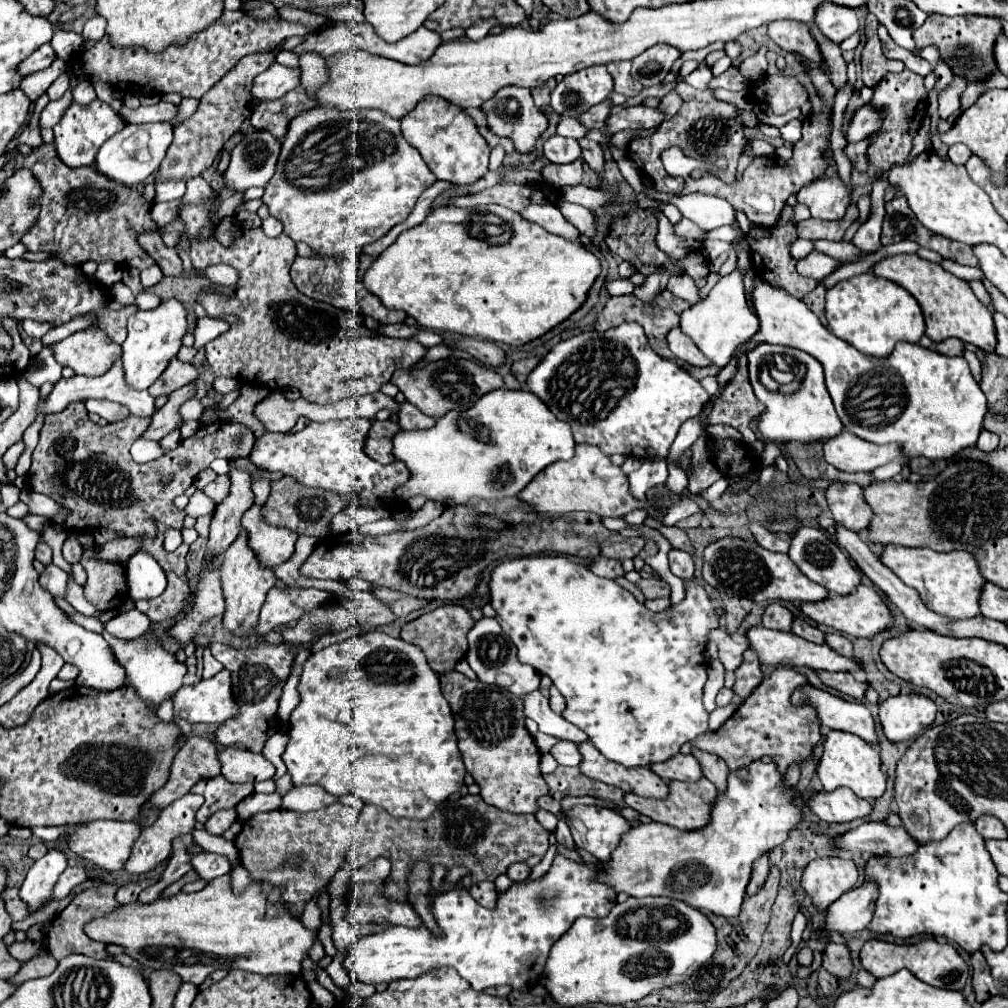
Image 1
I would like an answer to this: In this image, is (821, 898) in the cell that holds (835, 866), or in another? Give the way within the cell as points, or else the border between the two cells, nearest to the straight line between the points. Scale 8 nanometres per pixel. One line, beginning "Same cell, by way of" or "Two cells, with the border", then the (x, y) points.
Same cell, by way of (832, 873)

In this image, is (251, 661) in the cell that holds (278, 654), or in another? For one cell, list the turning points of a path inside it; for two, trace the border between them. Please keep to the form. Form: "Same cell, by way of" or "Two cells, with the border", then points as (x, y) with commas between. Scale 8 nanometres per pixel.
Same cell, by way of (261, 656)

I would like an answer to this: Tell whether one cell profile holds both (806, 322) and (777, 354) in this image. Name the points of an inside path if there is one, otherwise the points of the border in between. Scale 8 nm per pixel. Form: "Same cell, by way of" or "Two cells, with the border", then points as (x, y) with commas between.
Two cells, with the border (746, 355), (762, 344), (784, 345), (806, 351), (815, 359), (818, 359), (819, 363), (823, 366), (825, 383), (836, 409)

